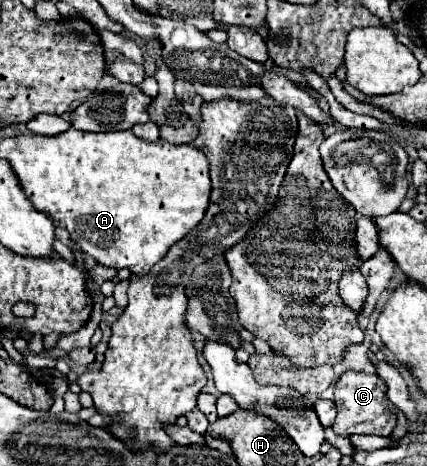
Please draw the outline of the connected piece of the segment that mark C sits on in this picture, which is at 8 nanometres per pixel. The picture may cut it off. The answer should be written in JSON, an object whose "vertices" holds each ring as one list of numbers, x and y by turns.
{"vertices":[[347,370,335,384,333,400,337,406,337,418,333,422,333,432,339,436,353,436,353,434,389,436,397,422,393,404,387,398,387,384,377,374]]}

